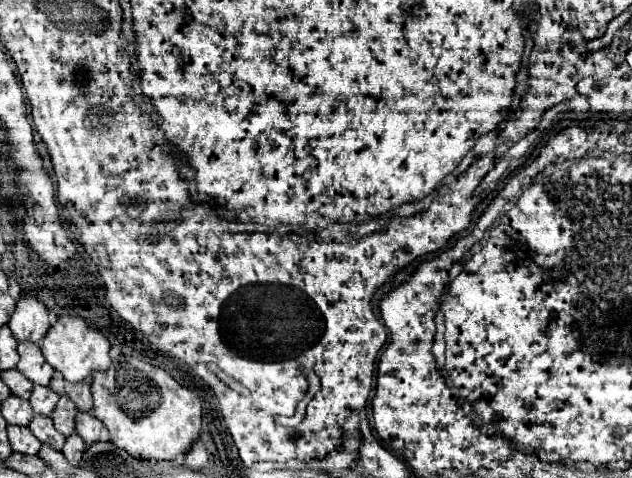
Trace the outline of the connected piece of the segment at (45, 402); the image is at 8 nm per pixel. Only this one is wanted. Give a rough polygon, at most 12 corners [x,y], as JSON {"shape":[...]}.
{"shape":[[34,385],[32,409],[50,415],[60,395],[50,387]]}

